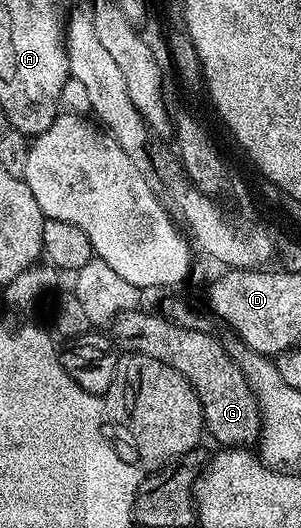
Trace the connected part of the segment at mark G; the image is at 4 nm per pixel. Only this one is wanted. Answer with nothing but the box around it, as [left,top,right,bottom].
[112,310,262,448]

